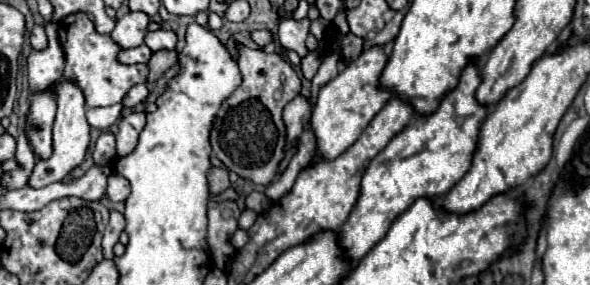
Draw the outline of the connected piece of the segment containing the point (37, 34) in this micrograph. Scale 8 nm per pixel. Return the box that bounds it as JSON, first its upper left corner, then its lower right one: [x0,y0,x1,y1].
[31,25,47,51]

